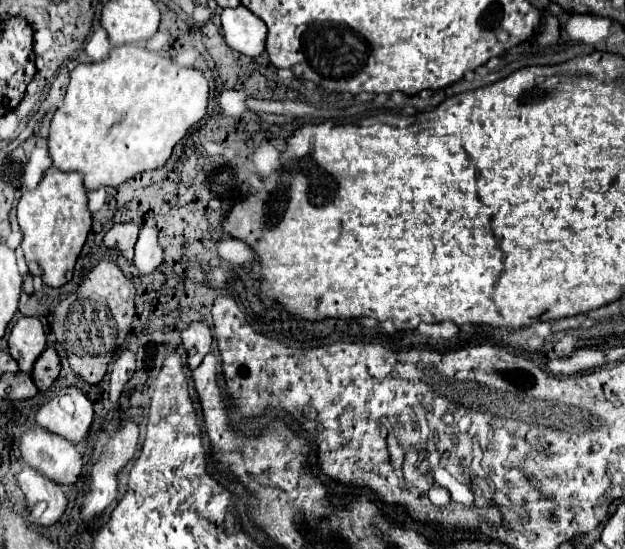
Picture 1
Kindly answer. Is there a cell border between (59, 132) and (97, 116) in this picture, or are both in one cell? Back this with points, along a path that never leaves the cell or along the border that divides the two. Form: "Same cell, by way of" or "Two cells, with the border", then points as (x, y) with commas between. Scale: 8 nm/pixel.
Same cell, by way of (76, 118)

